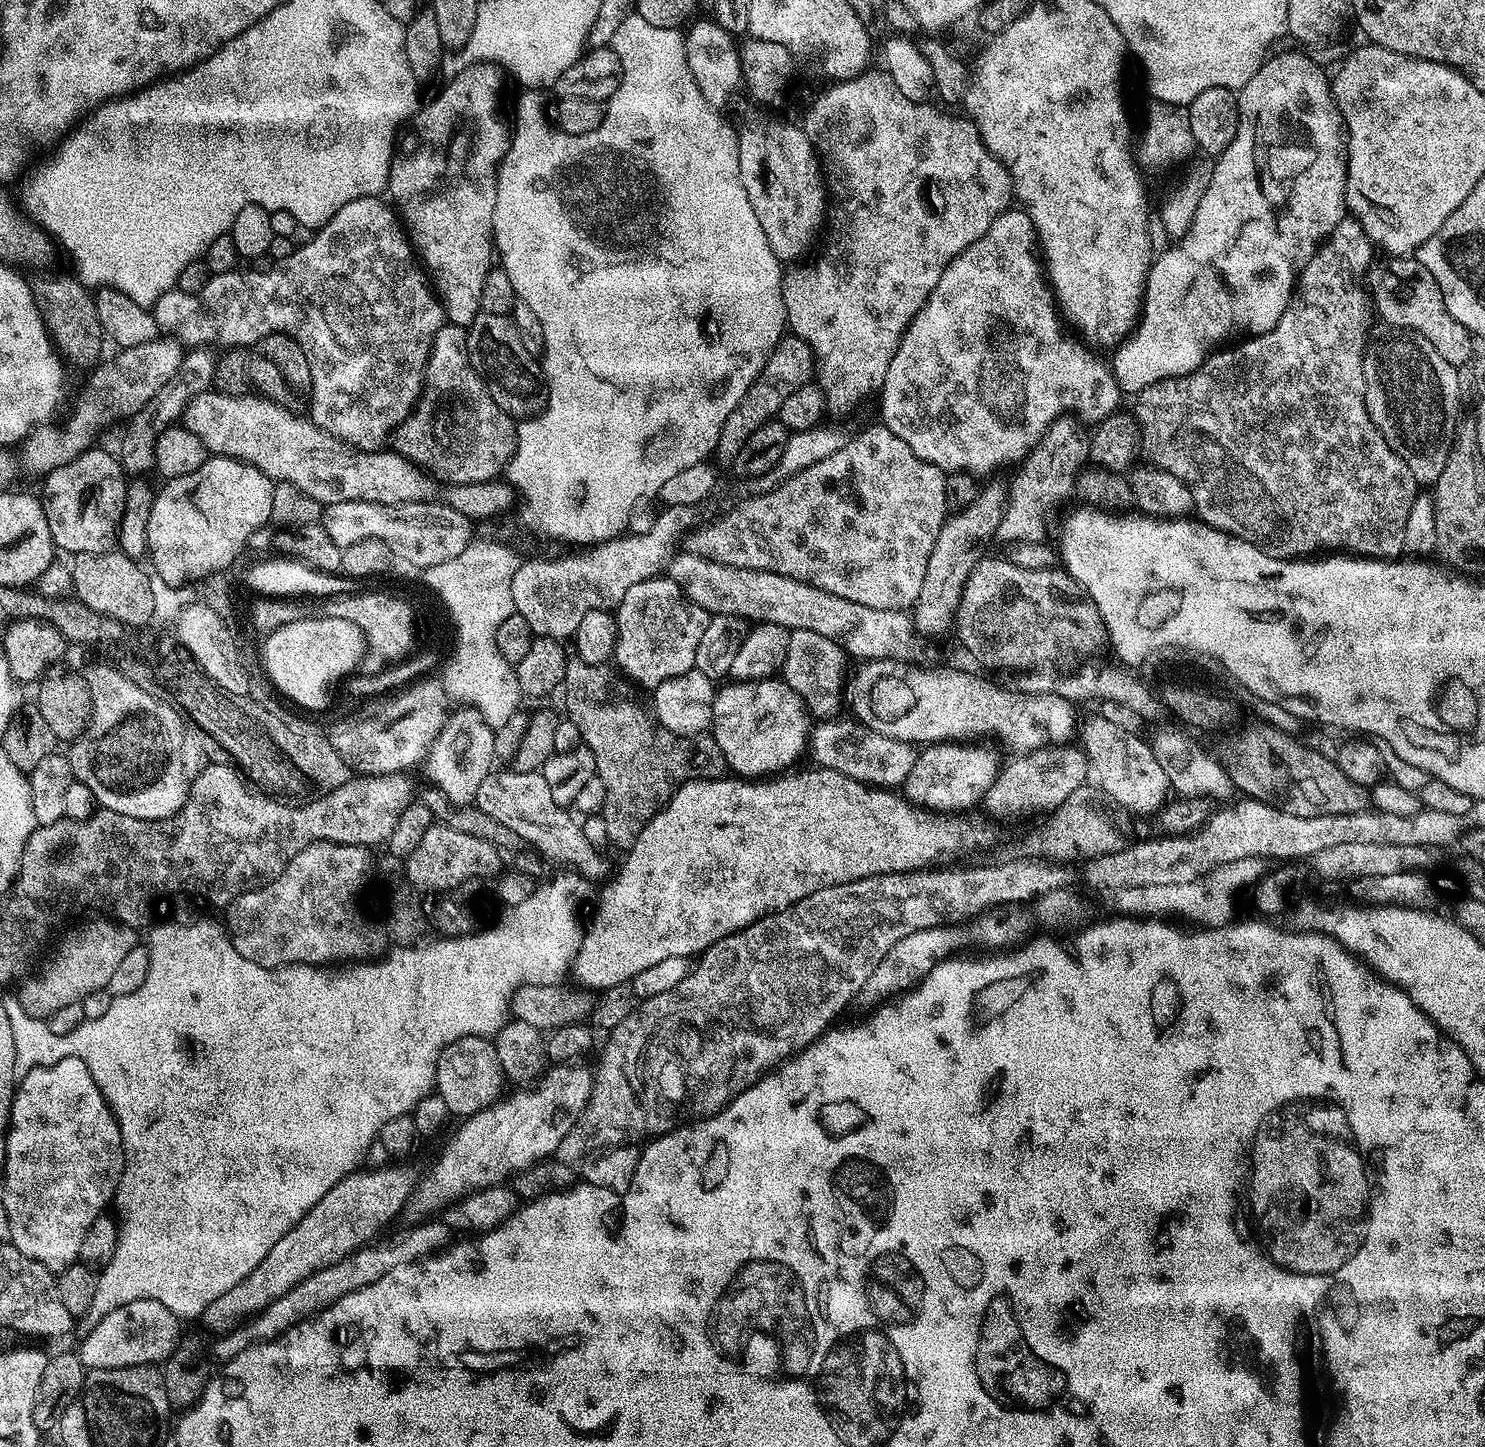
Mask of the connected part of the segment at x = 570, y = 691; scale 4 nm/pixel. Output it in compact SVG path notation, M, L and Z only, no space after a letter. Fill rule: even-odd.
M578 658L569 659L566 666L566 674L562 685L562 693L564 692L564 708L567 719L574 722L574 726L578 726L578 734L581 741L590 750L594 750L594 762L596 763L596 774L602 778L603 784L606 786L606 802L602 819L604 819L604 832L608 835L608 840L616 848L627 850L634 846L634 842L638 838L638 834L642 834L642 830L650 823L650 821L660 813L664 807L670 802L670 798L678 789L688 780L719 780L725 775L726 765L724 763L724 755L722 750L718 750L718 742L711 734L701 734L699 736L679 736L670 730L666 730L666 726L662 726L660 721L650 711L649 705L644 704L636 697L637 689L615 667L608 664L591 664L590 662L582 662Z

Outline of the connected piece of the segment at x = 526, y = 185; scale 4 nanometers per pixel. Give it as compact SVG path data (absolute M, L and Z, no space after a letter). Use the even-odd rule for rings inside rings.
M628 14L622 22L622 26L618 27L614 41L616 53L622 62L620 85L616 93L606 102L606 107L603 109L600 117L600 125L594 130L590 130L590 134L568 136L566 138L566 148L548 148L548 152L542 152L540 158L536 156L534 162L532 162L536 166L530 168L530 174L524 174L524 168L522 170L518 168L518 174L496 174L496 201L494 202L494 226L492 227L494 252L498 257L499 263L506 270L506 274L514 286L517 297L526 306L530 306L530 310L534 310L534 315L537 316L538 322L542 322L542 338L544 339L542 367L544 370L544 383L548 393L548 402L545 407L541 408L539 412L521 419L515 425L516 449L506 469L506 476L508 476L509 480L507 480L507 483L516 492L517 490L520 491L524 498L524 505L520 508L520 520L522 523L542 536L550 536L554 540L569 540L572 546L600 544L604 540L613 540L616 536L621 535L627 529L624 527L631 522L632 515L648 500L648 496L654 495L655 492L657 495L663 489L664 483L669 481L670 478L673 478L674 474L678 474L679 471L686 470L688 467L692 467L696 463L703 461L708 456L706 455L707 452L712 447L714 449L717 447L726 418L730 418L730 414L738 406L738 402L742 402L746 390L750 390L750 386L758 378L762 366L766 366L766 362L770 358L774 346L778 346L778 342L784 339L786 335L788 319L786 318L786 310L782 302L782 282L784 281L782 261L779 256L774 254L774 250L770 248L770 242L766 238L762 226L758 224L758 217L754 215L754 206L750 206L750 198L746 198L746 190L742 186L740 167L738 166L737 129L735 127L731 128L724 121L723 114L716 109L719 107L713 101L707 100L702 94L702 90L698 90L698 86L694 82L694 74L686 62L684 38L685 33L680 28L650 26L650 22L646 22L646 18L635 14ZM652 452L668 452L668 464L652 464ZM628 484L636 484L636 488L632 488L632 496L636 496L636 500L632 500L632 504L628 504Z

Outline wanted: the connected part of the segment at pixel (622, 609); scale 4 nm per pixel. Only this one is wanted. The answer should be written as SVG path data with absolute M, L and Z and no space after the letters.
M661 574L646 582L638 582L638 586L630 586L630 590L626 590L626 598L622 598L622 602L614 609L614 615L616 617L614 660L619 671L629 681L635 682L641 689L644 687L648 688L647 690L654 690L659 684L666 682L666 678L678 678L678 674L686 674L695 669L698 642L706 630L710 614L705 608L694 603L677 580Z

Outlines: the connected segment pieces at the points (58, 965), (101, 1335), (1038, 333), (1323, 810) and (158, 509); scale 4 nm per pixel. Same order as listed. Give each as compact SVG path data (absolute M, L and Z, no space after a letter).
M111 918L93 920L96 920L93 924L84 924L81 928L66 933L60 949L41 970L40 976L33 975L19 985L19 1002L31 1016L47 1018L61 1006L79 1004L95 991L107 989L114 970L121 965L122 958L138 944L137 929L127 928Z
M136 1299L112 1310L99 1320L94 1330L85 1333L78 1355L87 1371L120 1369L126 1366L162 1364L173 1353L182 1335L179 1319L156 1299Z
M1009 210L994 221L990 230L978 238L962 255L954 258L950 266L938 278L938 286L928 296L928 300L918 310L918 314L908 323L908 329L900 338L900 345L890 358L890 366L884 375L884 382L878 388L880 398L880 416L883 427L889 428L918 458L930 462L934 466L941 468L945 474L949 472L992 472L1002 464L1008 464L1012 460L1021 461L1034 445L1046 434L1046 430L1052 423L1065 414L1079 414L1085 421L1099 422L1107 418L1111 412L1117 411L1121 407L1120 399L1122 393L1116 376L1112 373L1111 367L1104 364L1083 344L1083 339L1075 340L1070 333L1064 329L1065 321L1058 311L1058 301L1046 279L1046 268L1038 255L1038 235L1036 228L1032 224L1032 219L1023 210Z
M1251 722L1245 728L1240 728L1237 732L1232 732L1224 741L1220 744L1220 752L1218 752L1218 759L1221 767L1224 768L1226 774L1232 780L1233 789L1240 794L1243 794L1247 799L1257 800L1262 802L1266 806L1274 806L1278 810L1282 810L1286 814L1294 814L1298 818L1318 818L1322 814L1354 814L1355 812L1363 812L1366 808L1366 792L1365 789L1359 784L1351 781L1350 778L1346 776L1340 769L1339 763L1331 761L1327 758L1324 758L1322 754L1316 750L1312 750L1310 746L1305 744L1303 739L1297 738L1296 736L1291 736L1286 734L1282 730L1278 730L1274 726L1263 722Z
M209 455L204 463L199 464L198 470L173 475L169 480L172 481L170 481L164 489L159 489L159 491L155 493L153 508L150 510L147 555L150 559L152 558L152 564L156 567L155 575L171 585L183 585L185 581L187 581L184 580L187 576L208 576L211 572L213 572L213 574L219 574L231 569L231 564L239 558L240 551L244 548L244 543L246 543L264 523L269 523L269 521L272 520L272 486L274 482L269 476L262 474L262 470L258 470L252 464L235 460L229 456Z

